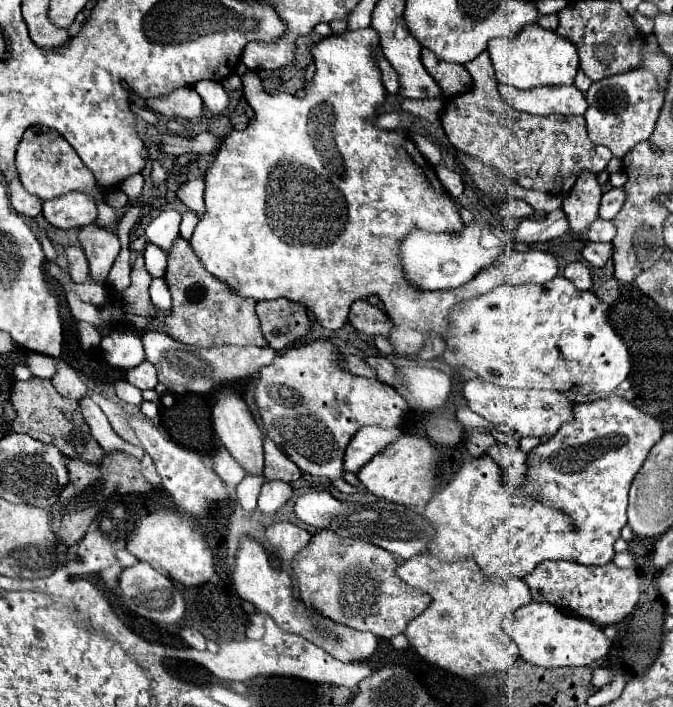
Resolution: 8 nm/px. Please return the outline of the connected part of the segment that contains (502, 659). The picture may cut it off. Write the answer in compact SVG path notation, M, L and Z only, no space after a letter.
M426 555L402 561L396 567L396 575L430 597L428 609L414 617L404 629L410 647L426 663L458 677L470 677L480 673L508 671L508 667L518 661L518 647L514 641L506 639L500 623L506 615L512 615L516 609L532 603L530 589L524 581L512 577L508 583L496 583L482 577L482 571L470 559L438 563L434 557Z

